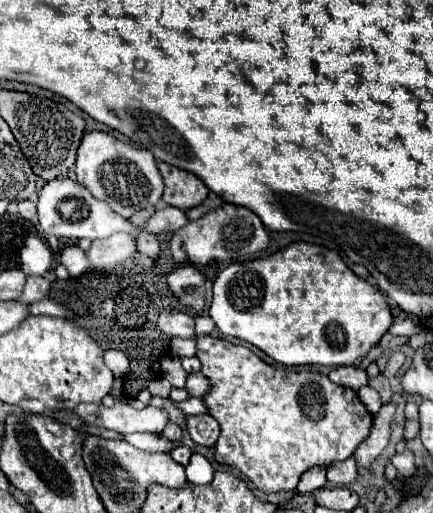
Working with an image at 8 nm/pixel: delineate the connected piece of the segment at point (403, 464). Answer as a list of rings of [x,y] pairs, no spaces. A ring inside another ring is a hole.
[[[406,449],[404,453],[395,454],[391,458],[391,463],[396,467],[400,477],[412,477],[416,473],[416,465],[414,465],[414,455],[410,449]]]

